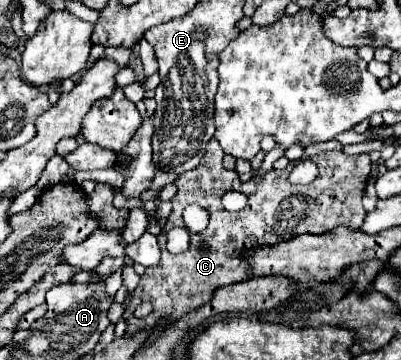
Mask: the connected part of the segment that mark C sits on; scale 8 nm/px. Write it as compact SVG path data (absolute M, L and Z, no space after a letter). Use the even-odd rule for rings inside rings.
M210 140L200 166L194 168L192 172L186 172L184 176L178 176L176 180L178 194L172 198L174 210L158 236L158 244L162 250L160 262L146 270L138 288L132 294L132 300L126 304L126 310L122 314L122 318L126 320L126 336L134 336L136 332L150 328L150 334L146 338L146 344L150 344L162 334L162 330L172 326L190 310L196 310L198 306L210 302L216 288L248 280L250 266L242 256L244 250L266 244L278 244L284 240L292 240L300 234L324 234L338 226L360 228L366 218L362 196L366 180L370 178L370 164L372 164L370 156L324 152L312 156L310 160L320 170L318 178L310 186L292 186L288 182L292 164L288 164L288 168L284 170L270 170L264 176L240 182L234 170L226 170L222 166L222 148L218 146L216 140ZM226 190L240 190L242 194L246 194L248 206L236 214L224 210L220 200ZM192 202L208 210L210 224L204 232L192 234L192 242L186 252L170 254L166 250L166 232L176 226L182 226L182 212ZM142 302L150 302L154 306L154 312L144 320L136 320L132 312Z

